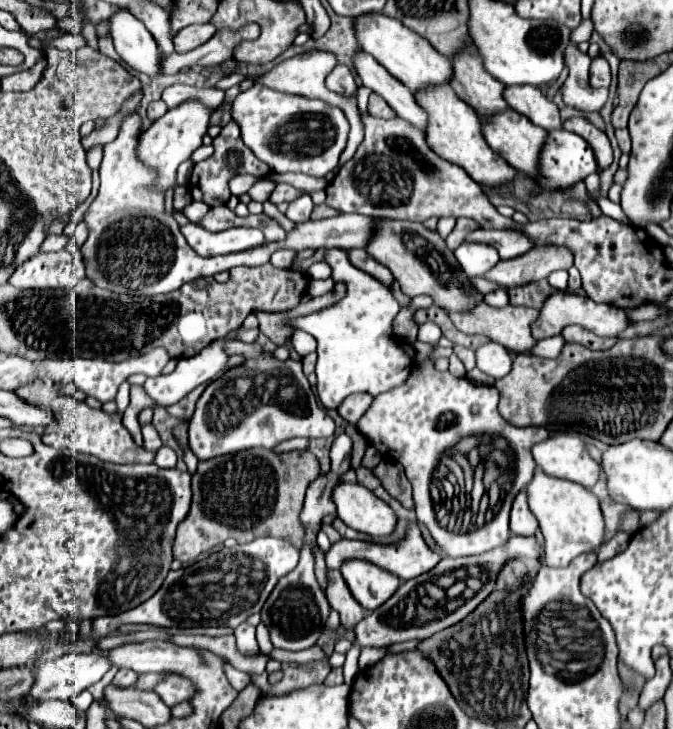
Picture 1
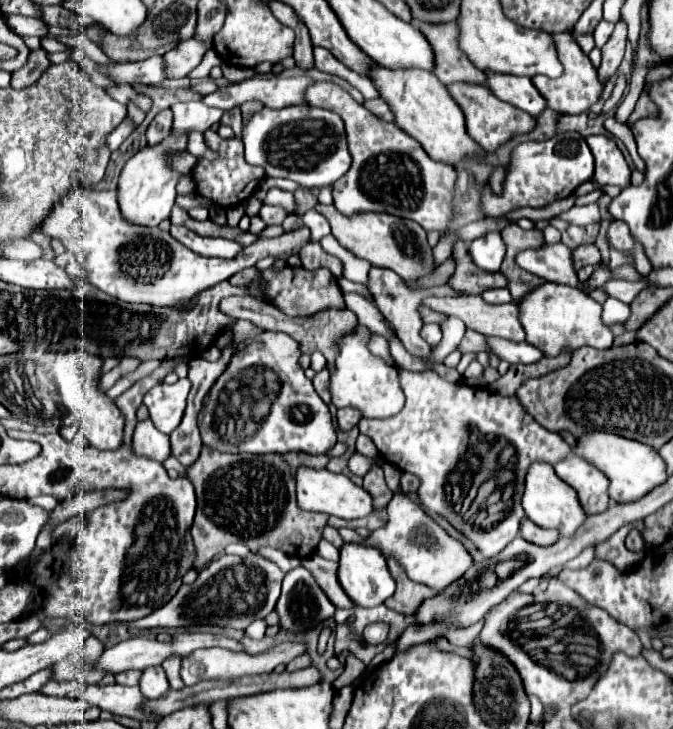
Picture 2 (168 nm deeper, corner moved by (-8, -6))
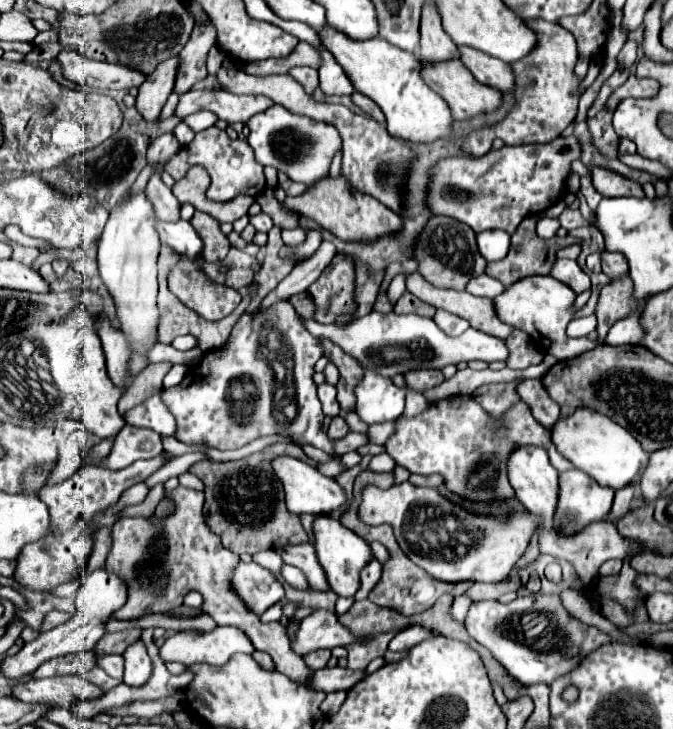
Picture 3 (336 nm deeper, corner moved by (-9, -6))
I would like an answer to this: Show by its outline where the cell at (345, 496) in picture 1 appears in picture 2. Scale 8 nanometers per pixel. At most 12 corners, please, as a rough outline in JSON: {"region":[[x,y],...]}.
{"region":[[296,470],[306,512],[346,520],[372,512],[372,498],[344,474]]}

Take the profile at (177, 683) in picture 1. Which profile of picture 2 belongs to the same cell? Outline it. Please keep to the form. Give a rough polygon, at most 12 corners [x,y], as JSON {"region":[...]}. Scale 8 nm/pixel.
{"region":[[162,666],[142,670],[138,686],[148,700],[170,690]]}

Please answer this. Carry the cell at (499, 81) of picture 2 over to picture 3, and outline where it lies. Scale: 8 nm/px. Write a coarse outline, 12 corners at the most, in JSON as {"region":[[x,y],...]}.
{"region":[[459,48],[461,62],[481,84],[509,94],[509,64],[475,48]]}

